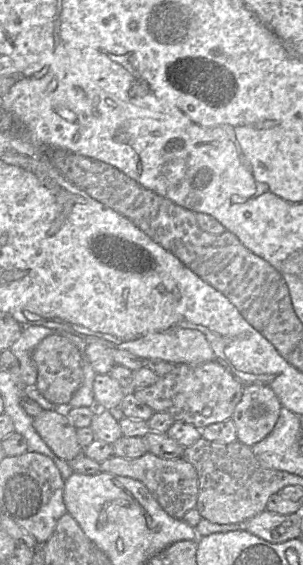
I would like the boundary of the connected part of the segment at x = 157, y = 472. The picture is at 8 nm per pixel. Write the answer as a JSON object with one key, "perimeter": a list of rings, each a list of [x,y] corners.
{"perimeter":[[[150,452],[133,459],[112,456],[100,463],[100,471],[139,480],[155,497],[163,510],[173,518],[182,519],[189,510],[196,508],[197,471],[191,463],[183,458],[163,459]]]}

